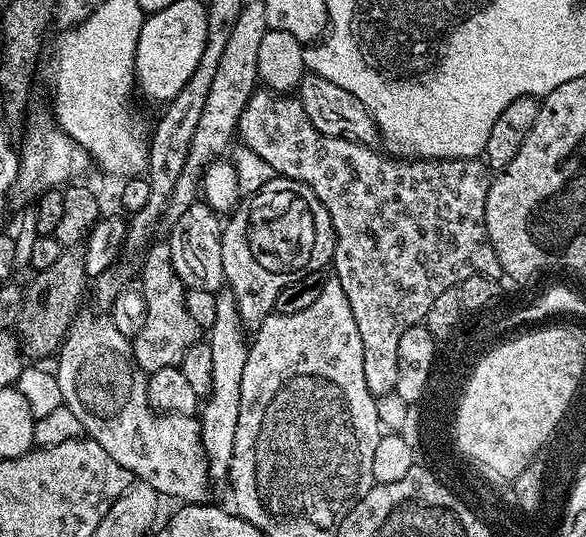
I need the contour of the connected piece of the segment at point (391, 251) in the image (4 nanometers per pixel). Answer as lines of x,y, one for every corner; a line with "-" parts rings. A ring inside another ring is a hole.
264,87
258,88
249,99
242,117
238,121
239,137
245,141
244,148
255,151
257,155
272,168
274,174
290,177
309,185
315,191
320,201
327,207
329,218
333,220
333,231
337,239
337,245
333,249
331,269
334,269
335,280
343,287
347,295
347,303
351,303
351,311
355,315
355,327
359,327
359,339
363,339
363,375
367,378
367,387
373,392
373,396
384,399
397,388
399,379
399,339
403,331
412,325
420,325
424,322
427,311
431,311
431,303
443,295
443,291
460,285
463,279
468,277
488,277
497,279
502,276
501,264
495,255
495,247
491,247
491,239
487,235
485,226
485,208
487,207
487,191
491,180
491,170
484,160
472,157
455,157
452,159
409,159
413,161
396,161
393,157
384,157
376,153
376,148
362,145
356,141
348,141
345,137
328,137
318,131
311,123
307,111
301,106
300,100
293,95
278,95
-
463,211
469,213
469,233
463,233
-
435,245
451,245
451,261
435,261
-
419,257
429,259
435,263
435,267
417,267
417,277
407,277
407,287
401,287
401,265
419,265

